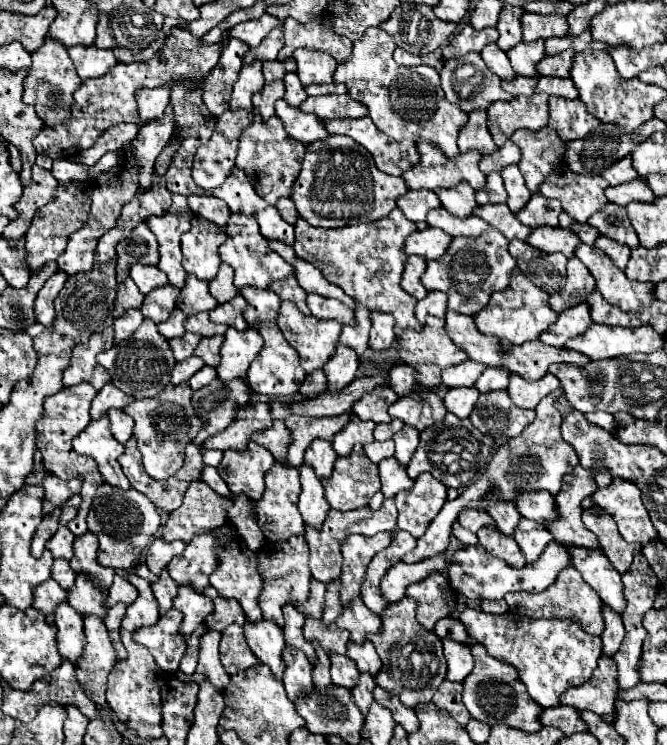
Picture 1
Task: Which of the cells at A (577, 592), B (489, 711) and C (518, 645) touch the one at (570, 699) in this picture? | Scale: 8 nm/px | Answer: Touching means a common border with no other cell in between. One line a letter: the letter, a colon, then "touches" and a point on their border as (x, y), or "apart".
A: apart
B: apart
C: touches (584, 682)

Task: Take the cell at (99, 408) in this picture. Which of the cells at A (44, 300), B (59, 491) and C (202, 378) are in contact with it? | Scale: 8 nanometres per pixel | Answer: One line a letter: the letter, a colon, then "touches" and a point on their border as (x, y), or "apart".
A: apart
B: apart
C: apart

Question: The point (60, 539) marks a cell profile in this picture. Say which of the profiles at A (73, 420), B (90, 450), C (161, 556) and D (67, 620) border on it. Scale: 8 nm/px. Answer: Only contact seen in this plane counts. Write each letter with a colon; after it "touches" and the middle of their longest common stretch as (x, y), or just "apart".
A: touches (71, 531)
B: apart
C: apart
D: apart

